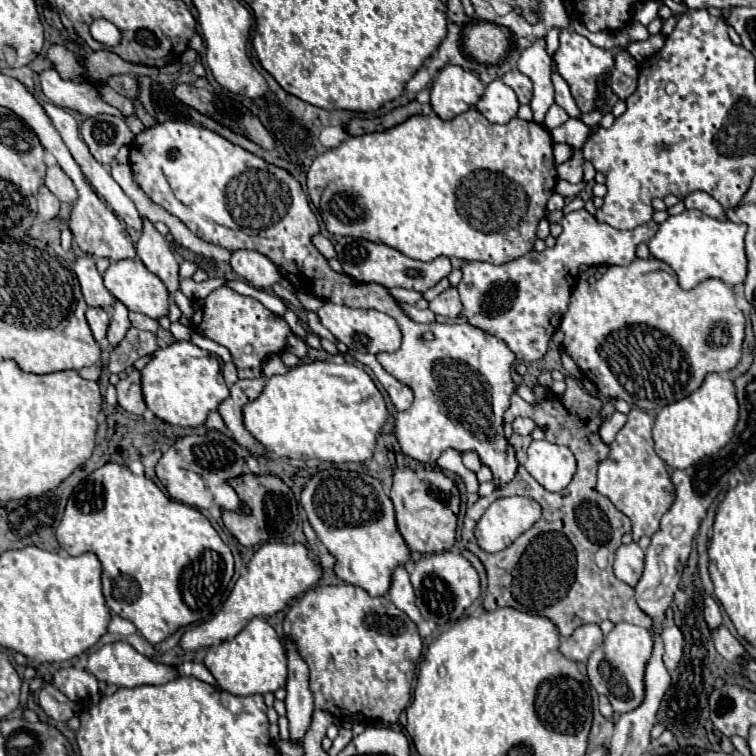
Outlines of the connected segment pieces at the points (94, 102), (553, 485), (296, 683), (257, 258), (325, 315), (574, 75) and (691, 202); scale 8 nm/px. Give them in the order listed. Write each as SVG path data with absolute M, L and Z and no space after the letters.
M51 68L49 70L43 70L41 76L39 76L39 80L41 80L43 94L55 106L77 110L77 112L81 112L85 116L95 116L99 112L121 116L121 112L117 108L109 106L91 84L75 84L75 82L63 80Z
M533 440L527 448L525 468L545 490L559 492L575 474L575 456L565 446Z
M283 638L285 650L287 650L287 666L289 666L289 678L287 678L287 718L289 718L289 732L291 740L301 742L313 714L313 694L309 690L309 668L295 650L295 644L291 638Z
M235 250L229 264L241 278L245 278L255 288L267 290L283 278L273 262L256 250Z
M323 302L317 314L321 318L321 324L351 350L363 354L381 354L381 352L395 352L401 346L401 330L397 322L379 310L363 310L363 308L349 308L333 302Z
M567 28L559 36L559 48L553 54L553 62L555 62L555 68L561 74L561 78L569 84L571 94L573 94L577 106L581 108L581 112L593 112L595 108L603 106L605 96L599 90L601 90L601 86L607 86L611 68L615 64L611 50L597 48L585 36L577 34L573 28Z
M693 192L693 194L689 194L683 202L685 202L685 206L687 206L689 210L695 208L695 210L701 210L703 214L707 214L707 216L711 216L711 218L727 220L725 208L723 208L713 196L709 196L707 192Z

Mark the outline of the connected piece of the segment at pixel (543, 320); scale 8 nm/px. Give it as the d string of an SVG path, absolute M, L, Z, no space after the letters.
M587 210L565 214L561 226L563 232L553 248L545 248L543 252L531 250L525 256L499 266L489 262L467 262L461 268L463 278L457 286L463 304L461 318L471 326L501 338L521 362L535 362L545 356L547 344L569 306L569 296L581 264L627 266L637 258L637 244L649 242L657 232L653 220L635 230L615 230L613 226L597 222Z

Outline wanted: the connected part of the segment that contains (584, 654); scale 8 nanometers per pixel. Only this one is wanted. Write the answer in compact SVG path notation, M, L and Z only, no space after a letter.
M597 624L579 626L569 638L561 642L561 652L573 662L585 662L595 648L603 644L603 632Z

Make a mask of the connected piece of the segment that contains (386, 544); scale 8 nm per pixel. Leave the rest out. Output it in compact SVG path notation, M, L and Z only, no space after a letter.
M327 468L307 482L301 504L315 534L335 556L335 576L363 588L371 596L389 594L393 572L399 566L407 566L411 550L397 530L393 504L383 492L381 482L369 474Z

